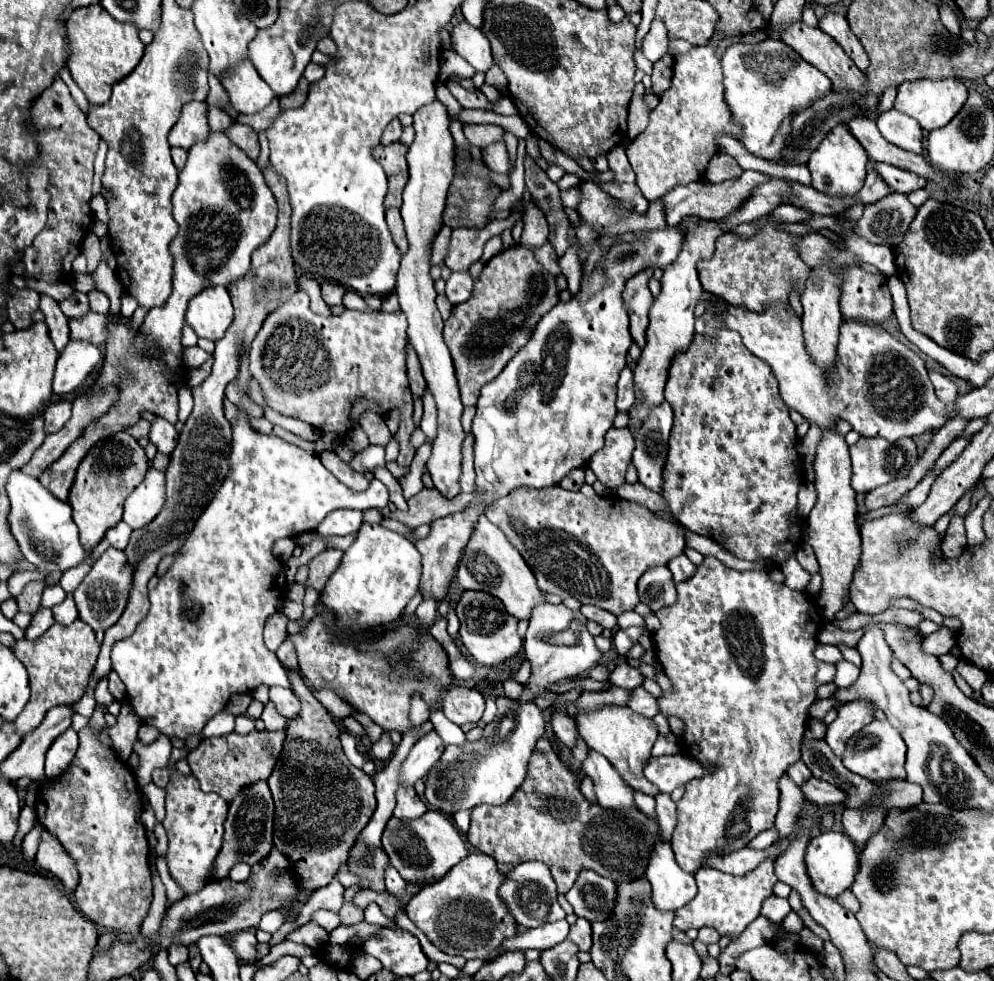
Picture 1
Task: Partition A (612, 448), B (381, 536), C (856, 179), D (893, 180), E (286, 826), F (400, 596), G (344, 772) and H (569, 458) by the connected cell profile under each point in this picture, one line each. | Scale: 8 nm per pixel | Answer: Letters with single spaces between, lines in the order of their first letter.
A
B F
C
D
E G
H

